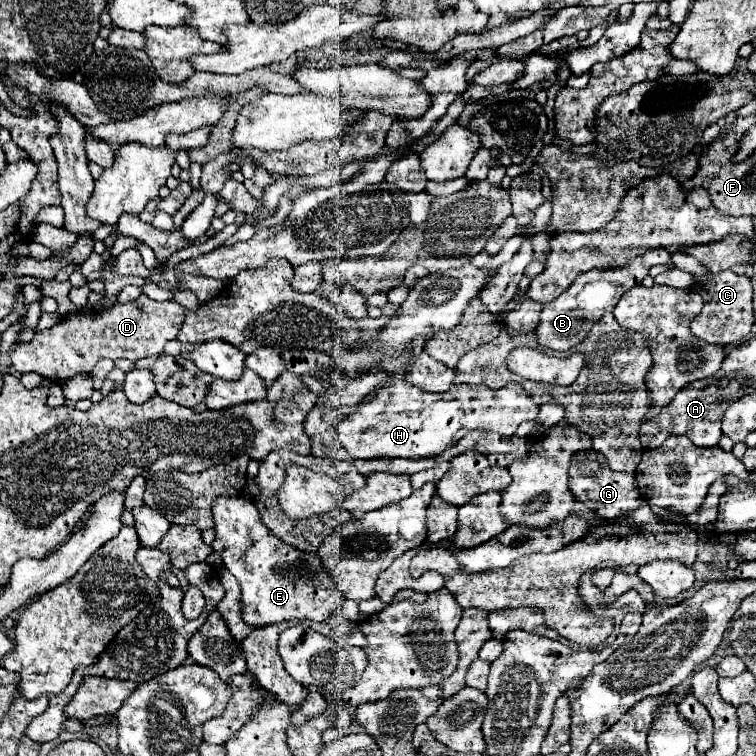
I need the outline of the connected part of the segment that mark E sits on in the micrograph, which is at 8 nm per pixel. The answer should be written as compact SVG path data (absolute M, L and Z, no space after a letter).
M218 496L214 500L214 522L216 522L216 540L212 542L214 552L218 552L224 560L224 566L236 576L236 580L242 586L242 618L246 624L256 626L256 624L276 624L292 618L300 620L314 620L314 622L324 622L330 618L340 604L344 602L342 592L338 592L338 584L334 584L334 576L322 568L322 560L314 552L302 552L280 538L276 538L264 524L262 518L258 516L254 502L250 498L242 496Z

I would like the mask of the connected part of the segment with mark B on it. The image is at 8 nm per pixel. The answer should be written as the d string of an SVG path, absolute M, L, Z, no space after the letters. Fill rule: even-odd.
M666 248L650 250L642 256L638 256L638 260L632 260L630 264L626 264L624 268L606 268L606 270L594 268L586 274L580 274L574 280L574 284L564 294L560 294L560 298L556 298L554 302L544 306L544 310L540 314L540 324L536 328L538 344L544 348L550 348L550 350L558 350L558 352L570 350L572 346L576 346L578 342L582 342L588 336L594 322L598 322L606 312L614 310L614 304L618 304L618 300L622 298L624 292L634 288L634 284L640 284L644 280L644 276L648 276L650 268L658 266L658 264L670 264L670 252ZM618 270L624 270L622 278L620 278L622 272L618 272Z

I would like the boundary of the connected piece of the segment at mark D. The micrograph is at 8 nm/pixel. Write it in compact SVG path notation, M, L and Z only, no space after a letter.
M144 294L136 300L136 302L128 302L128 304L116 304L112 310L104 312L104 314L72 314L64 320L60 320L54 328L42 330L34 334L34 340L28 344L16 344L14 350L10 352L10 360L12 366L24 374L24 372L38 372L44 378L56 382L56 384L64 384L66 380L78 376L78 374L90 374L92 368L96 366L98 360L102 358L110 358L110 360L118 360L118 358L128 358L132 362L140 360L140 358L148 358L148 356L158 356L164 350L164 344L168 340L174 340L182 328L184 322L184 308L178 302L154 302L150 298L146 298Z

